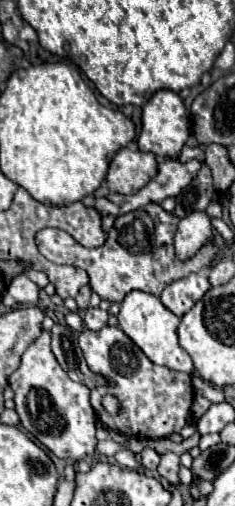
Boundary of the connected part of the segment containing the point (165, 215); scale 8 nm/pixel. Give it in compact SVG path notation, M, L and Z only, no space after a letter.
M148 203L142 209L136 209L132 213L120 215L114 221L114 227L108 233L108 239L102 247L86 249L82 247L72 235L68 235L62 229L46 227L38 231L36 245L38 251L52 263L58 265L76 265L84 269L90 277L92 291L98 293L102 299L112 303L122 303L126 293L138 289L152 295L160 295L162 289L190 273L208 269L218 255L218 247L214 245L214 237L210 237L210 243L198 251L198 255L190 257L188 261L180 261L174 251L174 231L176 231L178 217L174 213L164 211L158 203Z

